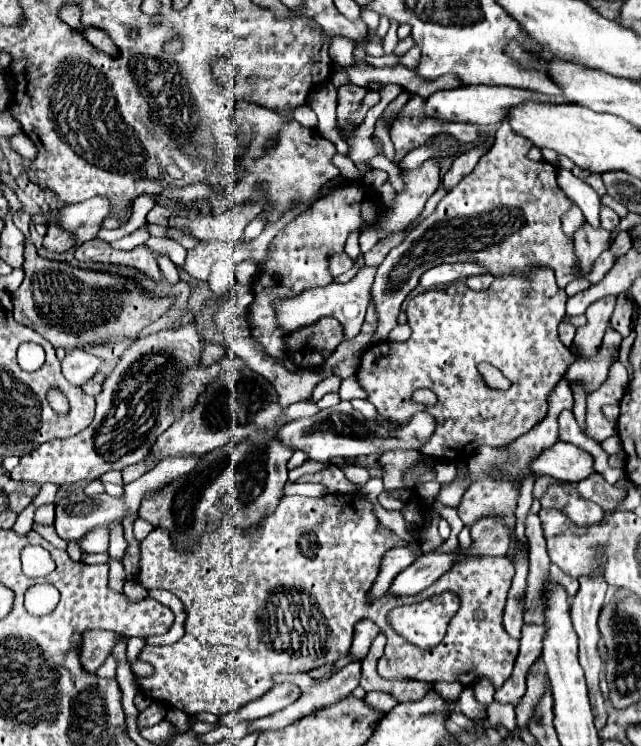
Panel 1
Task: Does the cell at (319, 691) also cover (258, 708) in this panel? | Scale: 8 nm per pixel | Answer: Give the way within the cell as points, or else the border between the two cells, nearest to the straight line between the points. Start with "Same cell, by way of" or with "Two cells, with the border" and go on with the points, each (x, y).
Two cells, with the border (251, 722), (257, 718), (264, 718), (280, 712), (301, 697), (301, 688), (296, 684), (282, 683), (274, 685)

